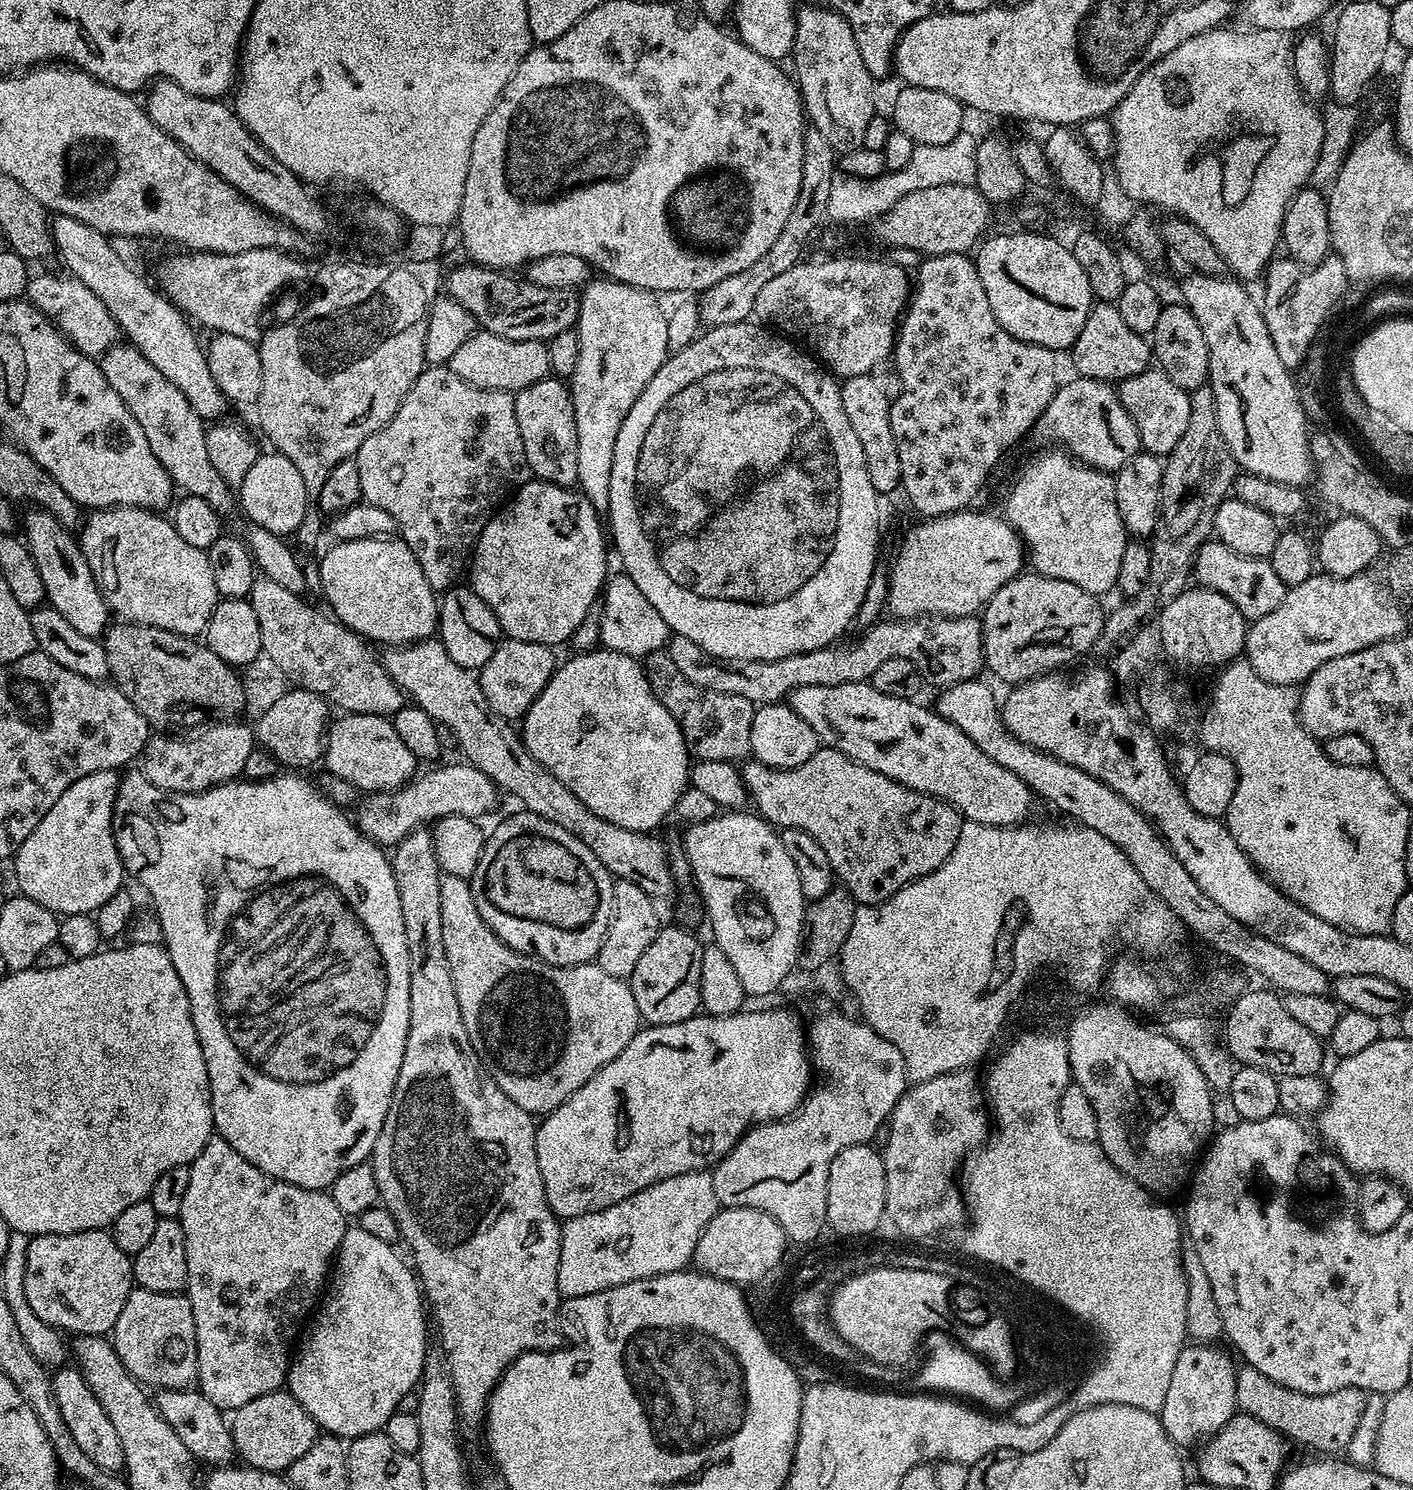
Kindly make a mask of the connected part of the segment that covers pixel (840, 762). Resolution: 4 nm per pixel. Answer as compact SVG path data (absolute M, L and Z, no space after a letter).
M827 746L817 748L813 756L806 762L802 762L802 766L797 768L771 768L760 760L752 758L743 765L742 779L751 803L753 805L756 803L754 805L755 811L763 816L769 824L780 830L786 828L802 830L806 834L810 834L810 838L814 838L822 846L822 850L826 850L826 858L830 858L833 877L856 899L857 905L882 904L894 894L898 894L898 890L902 890L906 885L913 884L916 880L921 880L923 876L929 876L930 873L938 870L947 862L954 850L954 846L958 842L958 834L962 823L962 817L958 809L947 804L945 800L939 800L933 796L928 796L924 792L902 786L898 782L886 778L886 774L878 774L878 770L870 770L870 766L862 766L858 762L854 762L836 748Z

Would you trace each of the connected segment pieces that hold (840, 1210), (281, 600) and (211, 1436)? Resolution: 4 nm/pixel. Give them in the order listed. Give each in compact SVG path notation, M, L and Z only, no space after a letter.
M871 1143L858 1146L846 1146L846 1150L839 1152L830 1162L830 1182L826 1194L827 1227L833 1228L840 1236L868 1236L886 1220L884 1207L886 1206L886 1170L884 1158L879 1151L872 1149Z
M261 575L254 582L250 603L254 614L258 614L263 655L269 656L276 663L275 671L291 681L295 687L318 694L328 701L333 709L341 708L339 711L344 714L374 714L390 718L398 710L405 708L406 693L390 676L378 652L376 656L377 649L331 615L323 616L314 605L307 604L304 599L303 595L286 590L286 586L280 586L269 576Z
M195 1387L165 1388L157 1391L154 1396L156 1409L170 1422L170 1426L180 1438L186 1450L197 1461L207 1466L228 1466L237 1455L232 1430L225 1413L210 1398L206 1398Z

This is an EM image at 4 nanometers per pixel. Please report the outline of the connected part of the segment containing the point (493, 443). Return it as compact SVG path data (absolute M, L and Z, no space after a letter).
M448 366L425 367L424 373L417 378L414 386L406 394L398 414L394 414L394 418L386 427L370 434L370 438L366 438L366 442L362 442L362 446L356 451L354 459L358 466L358 478L362 482L363 503L379 506L381 510L386 510L386 514L393 516L399 539L408 545L414 558L418 558L418 566L422 566L422 574L426 574L433 590L448 590L453 587L454 581L452 579L463 568L465 571L476 543L479 542L482 530L488 525L488 521L492 519L497 509L515 493L517 488L521 488L523 484L533 479L532 470L528 467L526 446L522 444L522 430L518 428L515 395L510 392L470 386L465 380L458 378L458 374L454 374L451 367Z

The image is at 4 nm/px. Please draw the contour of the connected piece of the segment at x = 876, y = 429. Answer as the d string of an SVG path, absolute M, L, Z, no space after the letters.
M872 374L849 376L840 384L842 410L850 418L850 427L862 445L862 458L866 458L866 474L870 474L870 486L878 494L897 491L902 478L902 462L898 462L898 446L894 446L894 430L890 430L890 392L876 381Z

